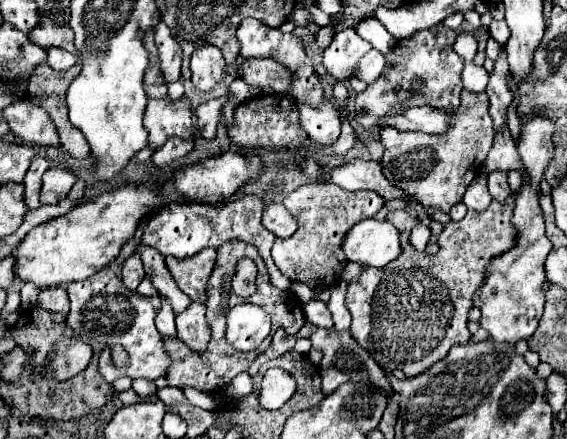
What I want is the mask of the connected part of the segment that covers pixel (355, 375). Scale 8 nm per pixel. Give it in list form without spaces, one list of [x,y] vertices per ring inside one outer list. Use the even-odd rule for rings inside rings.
[[[316,328],[314,334],[308,338],[298,338],[296,340],[296,350],[300,354],[308,354],[310,348],[318,348],[318,350],[324,350],[324,358],[320,362],[320,376],[322,376],[322,394],[328,396],[332,394],[340,384],[344,384],[346,380],[352,380],[352,382],[370,382],[370,384],[376,384],[376,386],[382,386],[382,388],[390,388],[390,382],[388,378],[382,374],[382,368],[372,360],[372,356],[360,348],[354,338],[350,336],[350,332],[336,332],[332,328]]]

